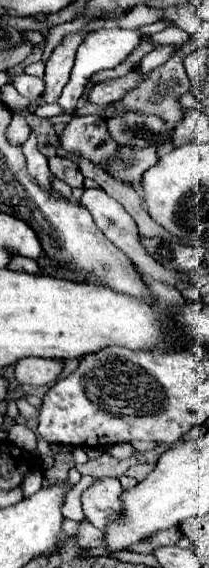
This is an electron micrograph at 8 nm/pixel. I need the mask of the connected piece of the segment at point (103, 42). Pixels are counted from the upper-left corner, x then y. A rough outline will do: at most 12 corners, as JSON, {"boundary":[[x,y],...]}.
{"boundary":[[159,20],[139,30],[103,28],[77,48],[67,88],[59,96],[63,114],[95,72],[115,68],[143,36],[167,28]]}

